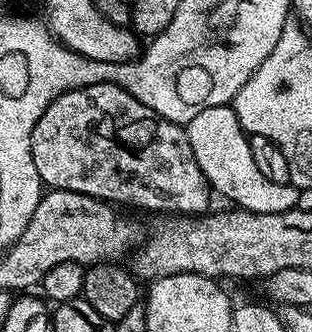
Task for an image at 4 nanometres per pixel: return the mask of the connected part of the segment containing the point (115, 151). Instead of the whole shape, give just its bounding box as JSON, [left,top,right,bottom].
[31,85,213,215]

